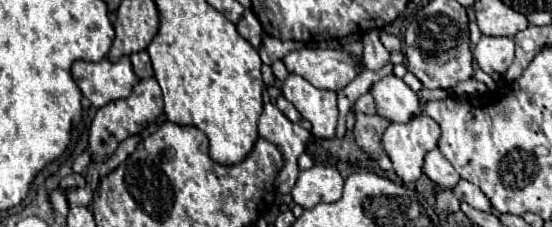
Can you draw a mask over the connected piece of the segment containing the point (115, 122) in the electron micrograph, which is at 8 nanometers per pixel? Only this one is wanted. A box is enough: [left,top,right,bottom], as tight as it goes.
[87,77,163,163]

